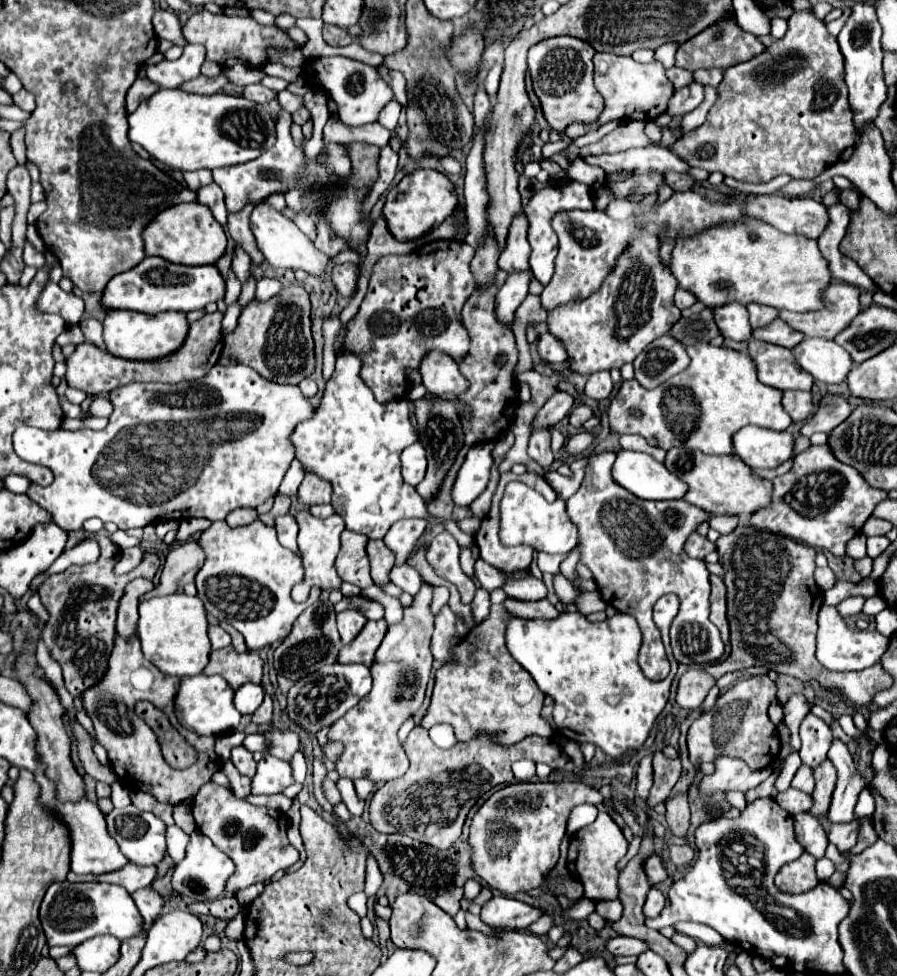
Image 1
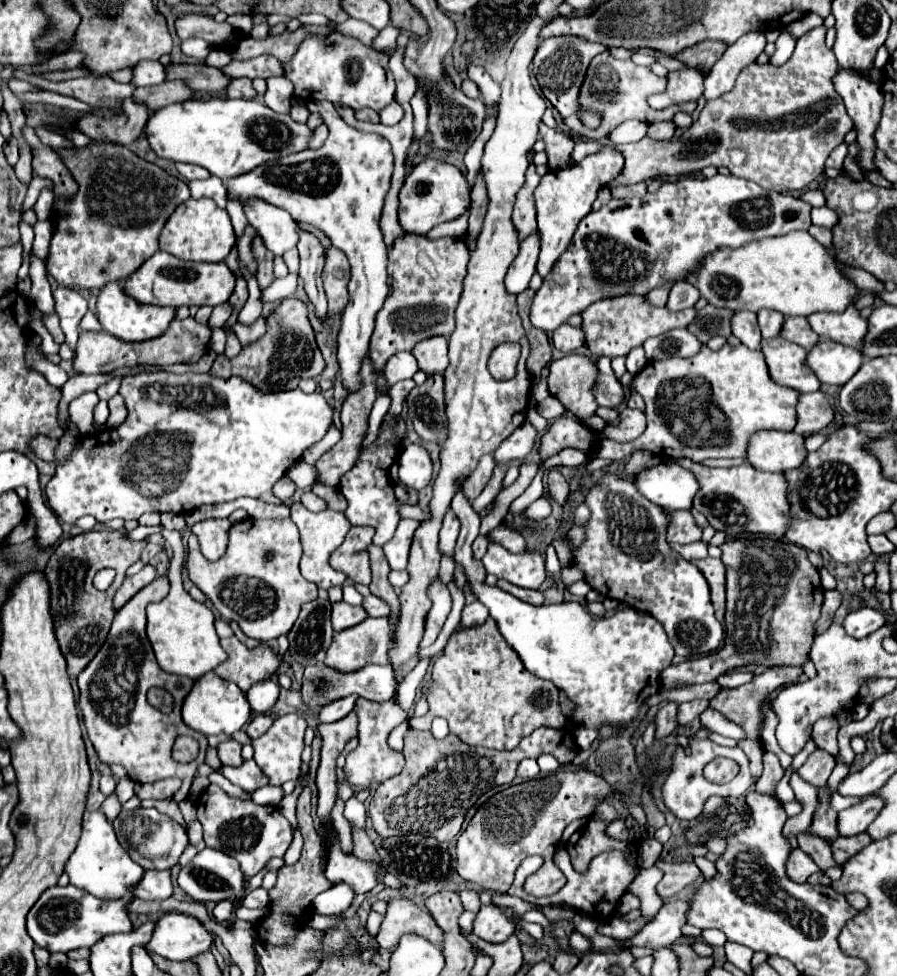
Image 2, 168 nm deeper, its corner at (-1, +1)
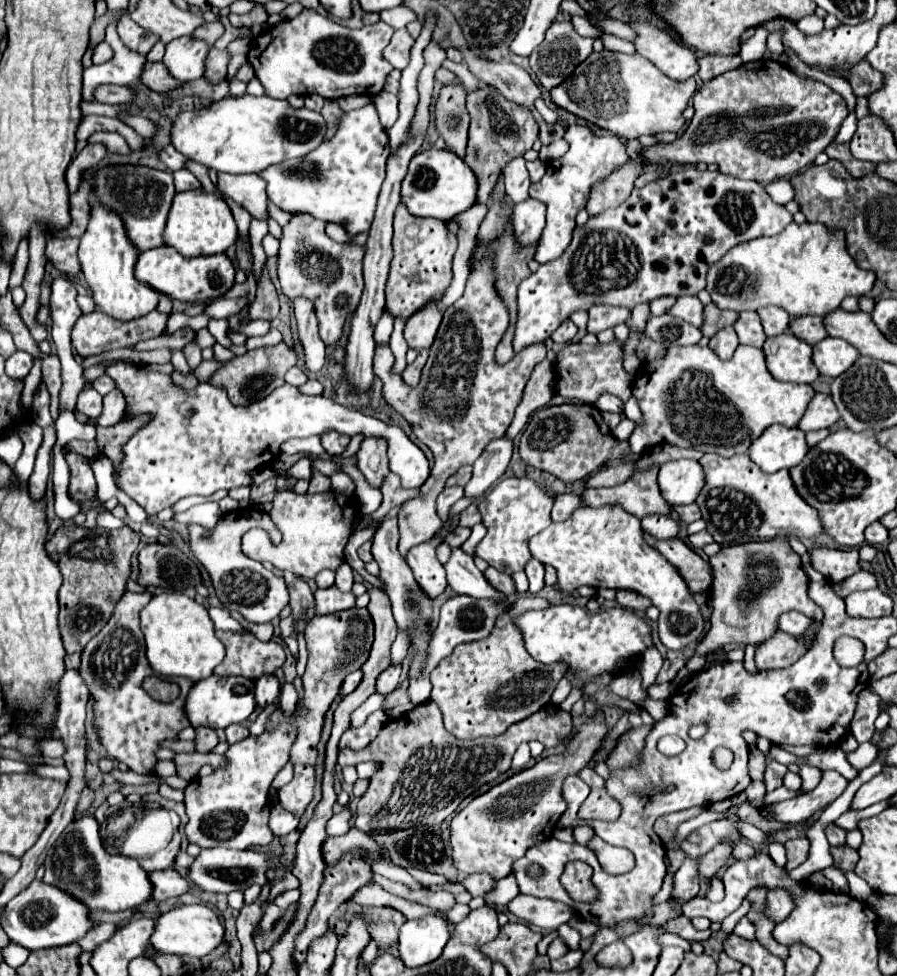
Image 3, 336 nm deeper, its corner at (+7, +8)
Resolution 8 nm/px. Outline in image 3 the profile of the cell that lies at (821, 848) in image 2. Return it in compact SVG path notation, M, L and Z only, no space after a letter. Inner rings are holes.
M767 760L767 768L765 768L765 786L767 786L767 792L773 792L775 788L783 786L783 776L787 772L787 766L779 764L777 760Z

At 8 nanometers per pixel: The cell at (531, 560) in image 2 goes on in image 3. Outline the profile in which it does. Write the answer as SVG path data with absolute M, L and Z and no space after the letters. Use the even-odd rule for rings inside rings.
M507 478L501 480L493 490L489 490L477 506L483 516L483 524L487 526L487 534L477 544L475 556L483 558L489 566L507 574L523 570L531 560L529 538L551 524L553 496L549 496L547 490L543 490L529 478Z

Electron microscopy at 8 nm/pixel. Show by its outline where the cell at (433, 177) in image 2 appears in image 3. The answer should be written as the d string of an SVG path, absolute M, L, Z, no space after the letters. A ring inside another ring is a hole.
M423 150L415 154L409 162L407 176L401 184L401 202L409 210L411 216L417 218L439 218L451 220L453 216L465 212L475 204L477 194L477 178L465 166L465 162L451 150Z

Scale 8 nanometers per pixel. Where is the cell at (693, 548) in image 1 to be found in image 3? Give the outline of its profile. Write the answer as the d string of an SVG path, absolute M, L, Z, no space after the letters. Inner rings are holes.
M657 466L637 472L625 484L613 488L587 488L581 492L583 506L603 506L603 504L619 504L637 518L645 518L651 514L669 516L671 506L663 500L657 488Z

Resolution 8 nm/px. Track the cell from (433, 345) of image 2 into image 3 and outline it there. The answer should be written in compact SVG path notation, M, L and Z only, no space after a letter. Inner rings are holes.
M427 306L421 314L413 314L409 322L405 322L405 340L413 350L429 350L435 342L435 334L439 330L443 314L437 306Z

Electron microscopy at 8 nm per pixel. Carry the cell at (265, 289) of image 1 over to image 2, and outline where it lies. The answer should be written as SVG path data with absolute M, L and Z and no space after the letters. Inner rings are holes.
M263 316L250 326L235 323L232 327L242 347L258 340L266 333L266 321Z

